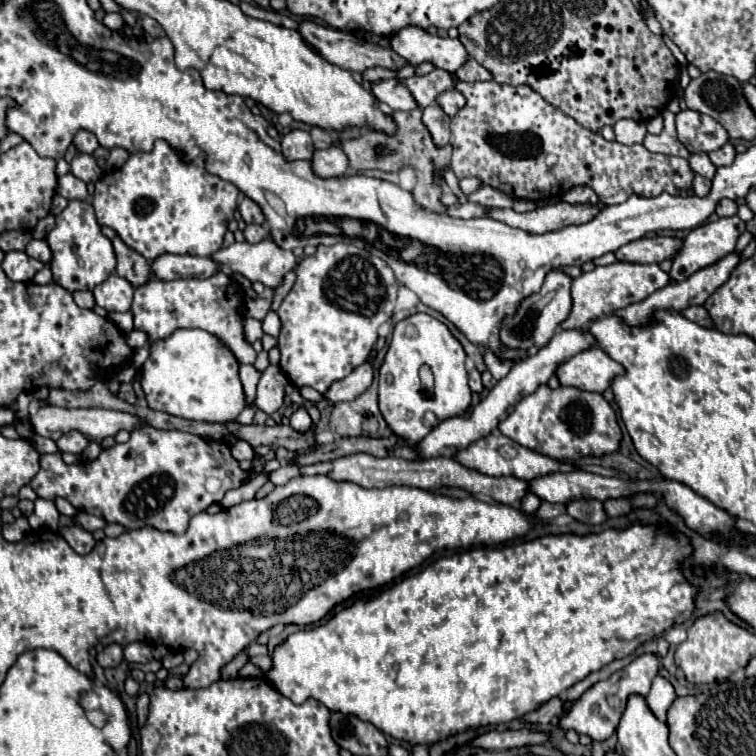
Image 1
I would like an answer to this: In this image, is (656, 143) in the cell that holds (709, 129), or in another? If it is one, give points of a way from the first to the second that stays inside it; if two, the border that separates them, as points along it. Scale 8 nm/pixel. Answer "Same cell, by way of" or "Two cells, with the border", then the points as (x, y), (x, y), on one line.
Two cells, with the border (675, 115), (675, 124), (678, 139), (682, 142), (682, 145), (684, 145), (684, 147), (686, 147), (686, 149), (690, 151), (691, 154)

